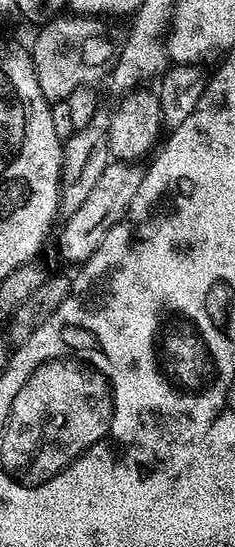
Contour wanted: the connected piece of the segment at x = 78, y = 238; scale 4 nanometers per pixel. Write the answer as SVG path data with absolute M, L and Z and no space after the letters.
M111 162L100 178L96 181L96 186L89 191L88 198L80 202L80 206L69 213L66 225L62 228L62 233L58 236L58 256L62 260L67 260L73 266L81 265L104 242L108 230L116 226L119 220L123 219L132 202L136 198L136 190L140 190L143 169L134 162Z

